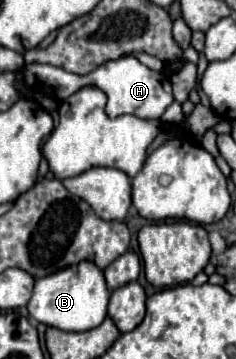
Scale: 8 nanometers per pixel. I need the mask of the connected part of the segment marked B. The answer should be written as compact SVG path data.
M82 260L62 268L50 276L42 276L34 284L34 294L28 302L28 312L34 320L66 332L86 332L102 324L108 316L110 290L106 288L104 272L90 260Z

